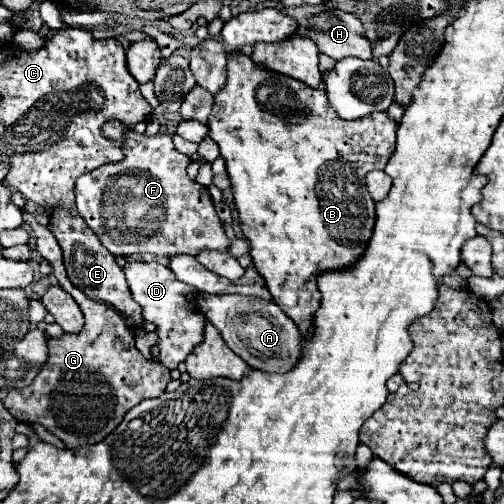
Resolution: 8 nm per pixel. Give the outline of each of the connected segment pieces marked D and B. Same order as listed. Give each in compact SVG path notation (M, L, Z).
M127 262L123 266L129 290L135 298L135 302L143 310L143 320L153 322L157 328L157 346L161 350L159 362L167 366L169 370L177 368L179 362L183 362L189 352L203 340L203 330L205 330L205 316L195 308L195 296L197 290L189 290L187 284L179 282L173 272L169 272L167 266L159 262Z
M229 54L229 62L227 62L227 84L225 88L215 96L215 104L213 104L213 112L209 114L209 136L219 144L221 156L225 158L227 164L227 172L231 178L231 188L233 188L233 196L235 196L235 208L239 212L239 226L245 234L245 240L249 242L249 254L253 258L253 266L255 270L261 274L261 278L265 280L265 286L269 288L273 302L277 302L277 306L283 308L285 314L291 316L291 320L295 320L297 328L301 330L301 334L305 338L313 336L313 316L317 312L317 308L321 306L321 294L317 288L317 276L329 270L343 270L347 266L353 266L363 254L365 248L373 236L373 226L375 226L375 202L367 192L365 186L365 176L371 170L381 170L385 168L389 156L393 154L395 148L395 130L397 130L397 122L393 118L387 116L387 112L373 112L365 118L359 120L343 120L337 116L337 112L333 110L333 106L329 104L325 92L321 88L309 88L307 84L301 84L289 76L281 76L277 72L265 70L257 64L253 64L253 60L249 56L243 54Z

